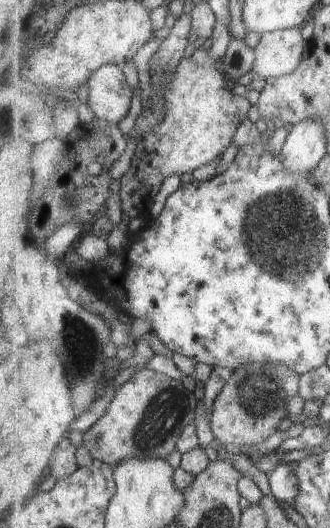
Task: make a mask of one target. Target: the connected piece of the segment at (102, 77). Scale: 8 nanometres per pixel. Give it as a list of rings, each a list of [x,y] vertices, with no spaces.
[[[104,65],[92,75],[87,85],[90,92],[89,105],[95,119],[107,119],[119,125],[129,115],[133,87],[122,66]]]

